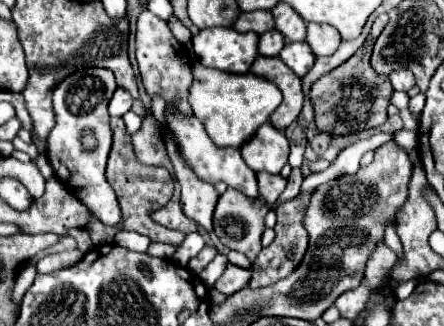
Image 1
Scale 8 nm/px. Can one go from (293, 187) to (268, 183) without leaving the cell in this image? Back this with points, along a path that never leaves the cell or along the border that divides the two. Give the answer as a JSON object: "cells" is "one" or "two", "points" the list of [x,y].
{"cells":"two","points":[[273,205],[277,202],[277,199],[281,196],[281,193],[283,193],[283,191],[285,190],[287,184],[286,178]]}

